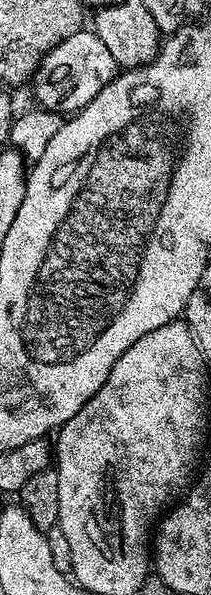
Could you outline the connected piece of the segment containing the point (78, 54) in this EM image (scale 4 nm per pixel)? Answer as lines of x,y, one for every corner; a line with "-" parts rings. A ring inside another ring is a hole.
83,28
76,32
76,36
68,36
56,48
52,48
38,64
32,79
34,98
43,110
55,112
77,112
84,109
90,101
117,74
120,67
116,60
112,60
112,52
104,45
100,36
96,36
93,29

